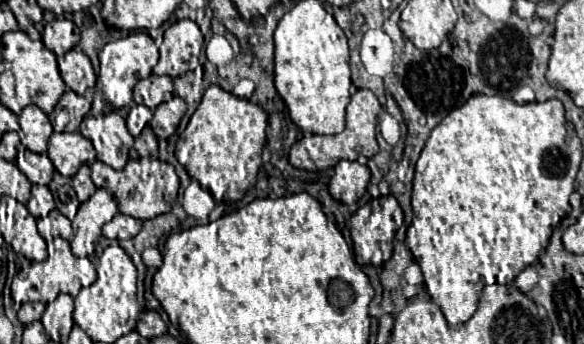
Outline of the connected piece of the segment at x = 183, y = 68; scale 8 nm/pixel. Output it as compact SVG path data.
M181 19L173 23L163 35L159 46L159 75L179 77L193 71L199 65L199 55L203 49L203 33L191 19Z

